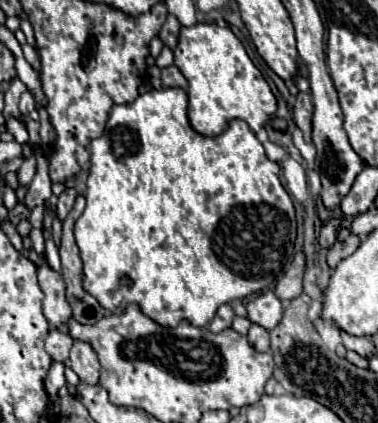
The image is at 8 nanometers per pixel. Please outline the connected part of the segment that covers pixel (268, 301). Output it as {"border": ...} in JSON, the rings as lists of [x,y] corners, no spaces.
{"border":[[[272,290],[262,292],[254,300],[250,300],[246,308],[248,308],[248,320],[264,326],[266,330],[272,330],[280,322],[282,312],[284,312],[282,302],[276,298]]]}

